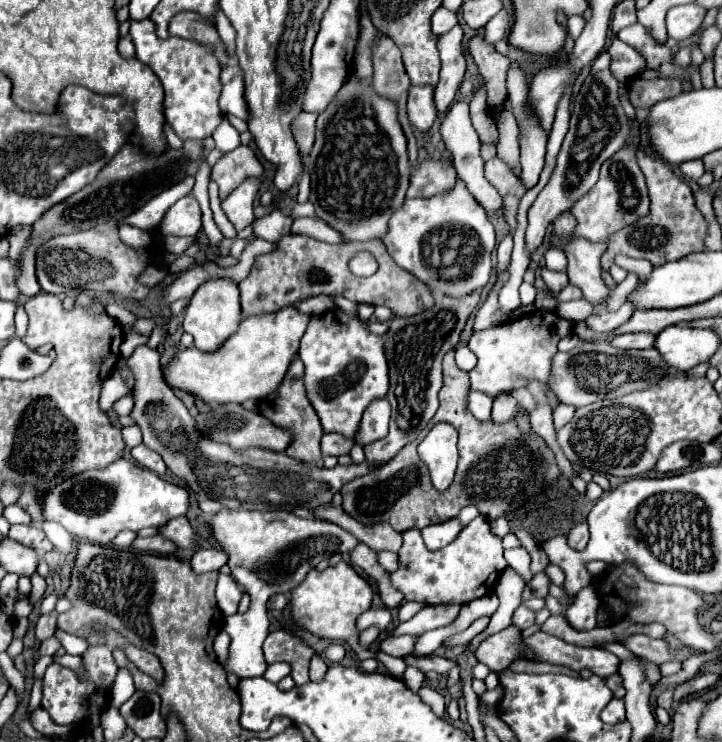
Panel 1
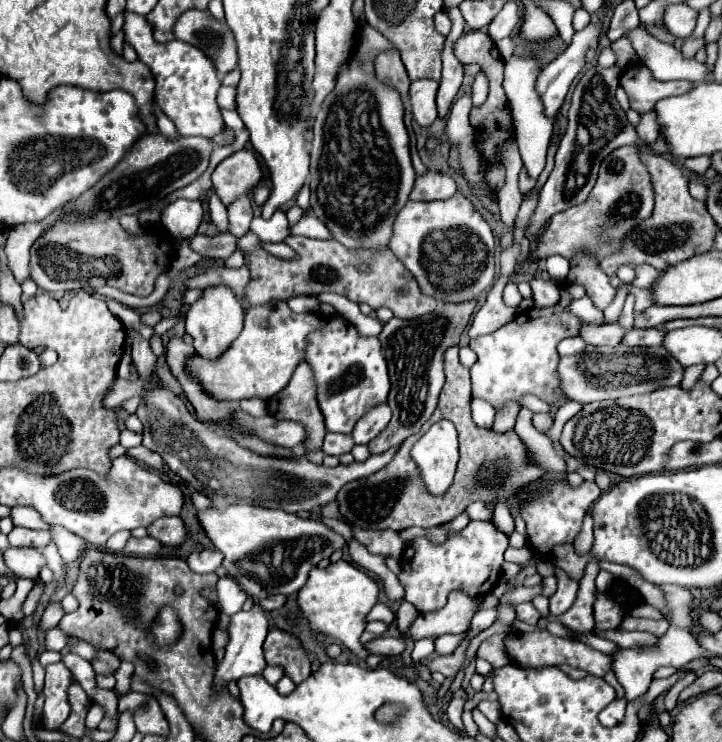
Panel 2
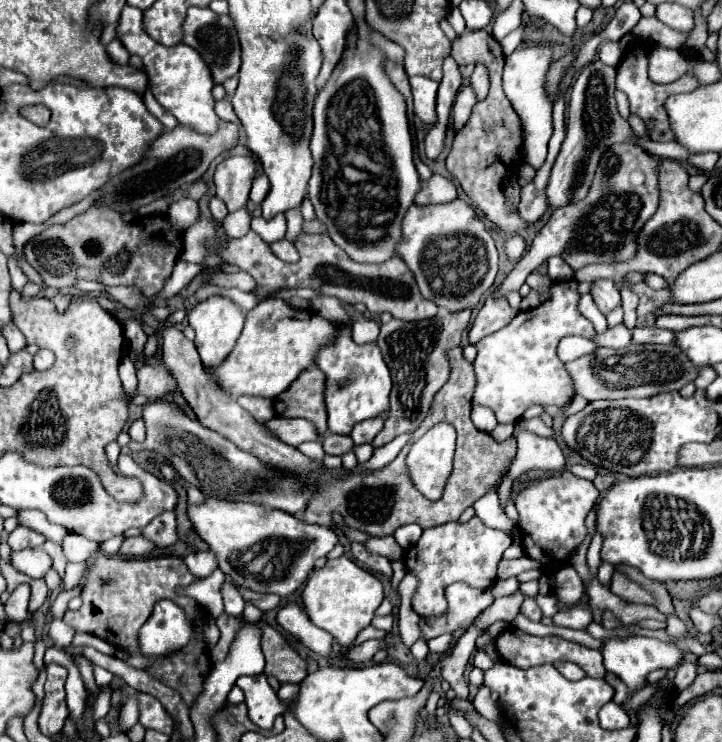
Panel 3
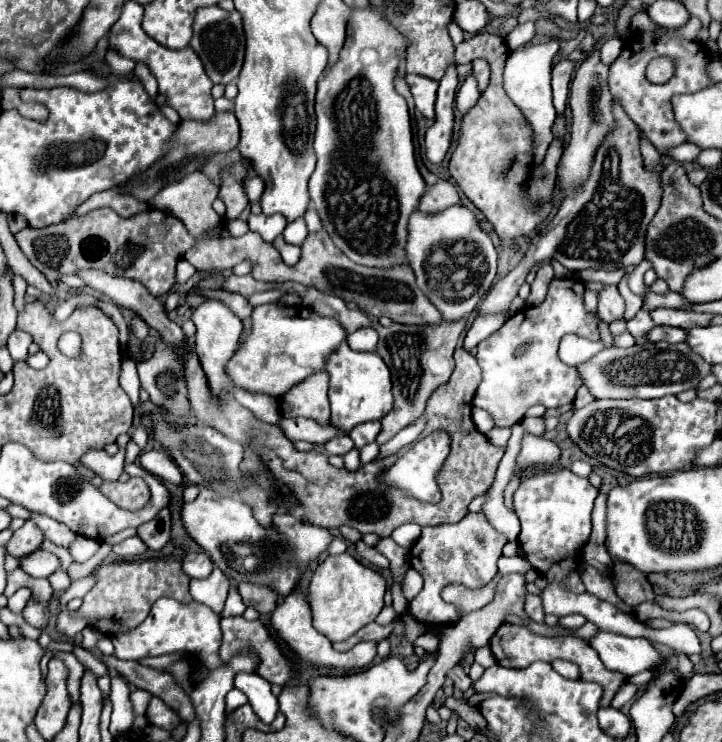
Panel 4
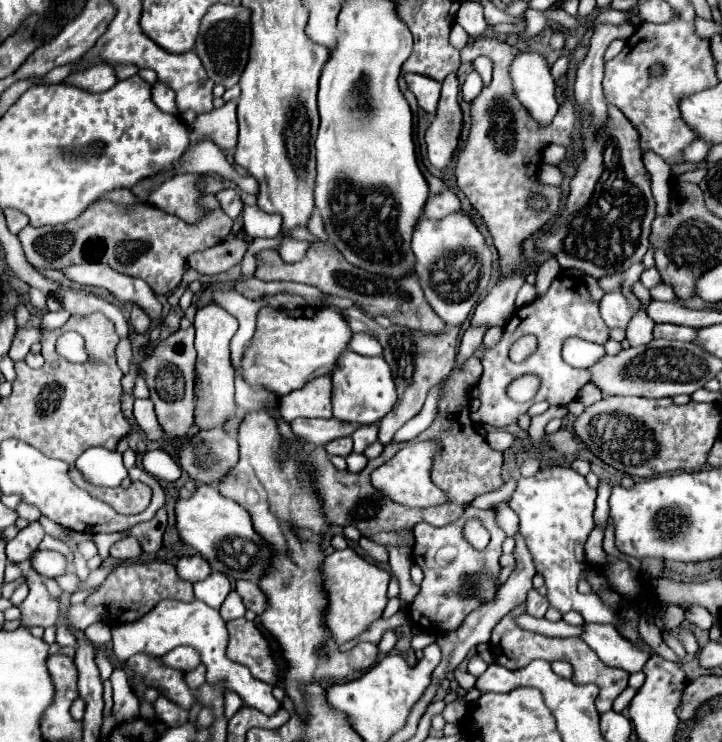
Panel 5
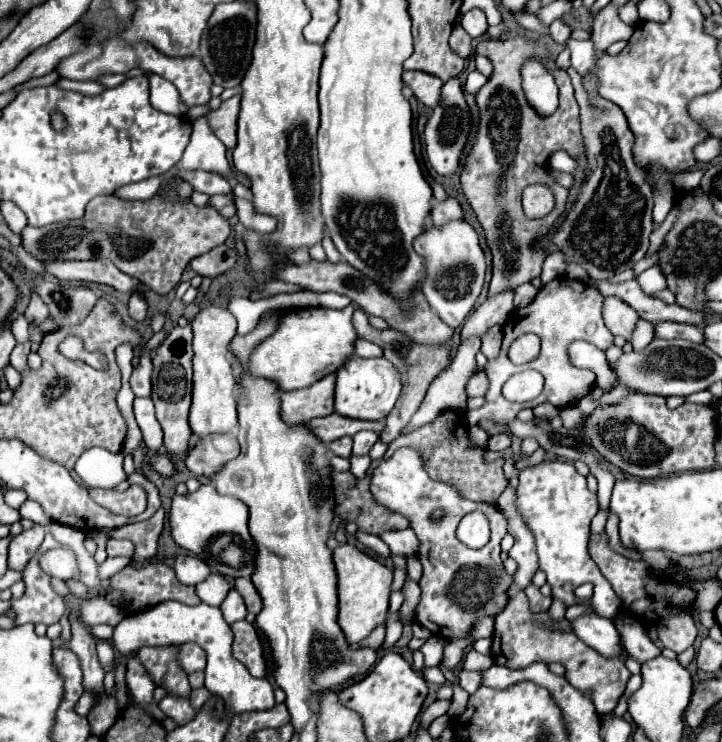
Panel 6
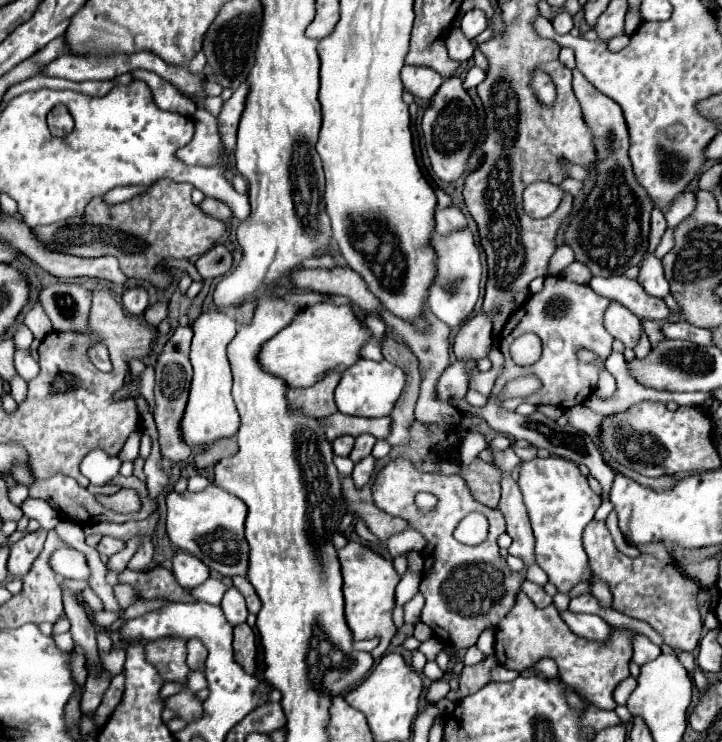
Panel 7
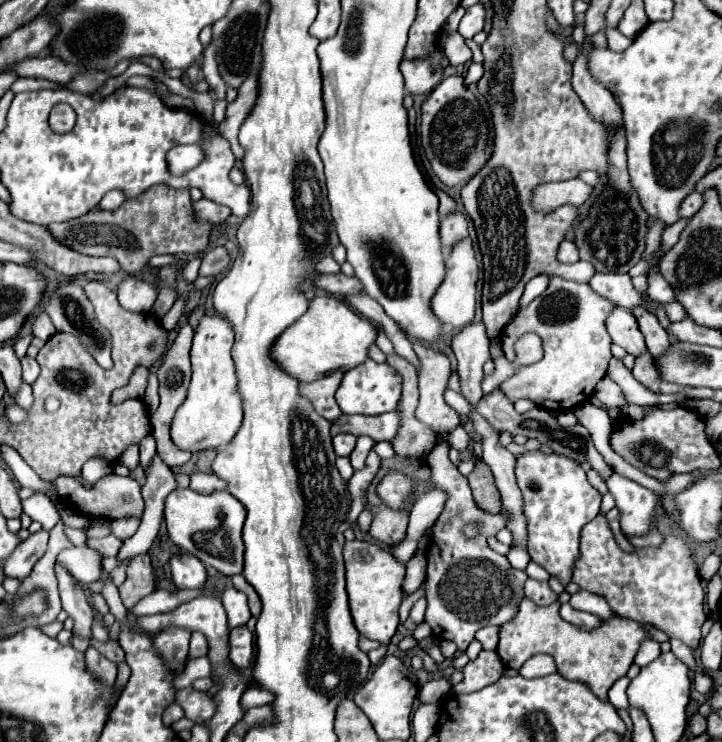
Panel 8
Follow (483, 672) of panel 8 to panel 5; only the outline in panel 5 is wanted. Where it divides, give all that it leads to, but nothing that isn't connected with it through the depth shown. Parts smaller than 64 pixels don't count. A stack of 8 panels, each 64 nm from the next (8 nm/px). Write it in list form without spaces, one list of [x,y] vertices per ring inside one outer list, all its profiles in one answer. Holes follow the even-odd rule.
[[[456,670],[454,676],[456,676],[458,684],[460,684],[466,692],[470,692],[470,690],[474,688],[474,684],[476,684],[476,676],[472,676],[470,672],[460,672],[460,670]]]

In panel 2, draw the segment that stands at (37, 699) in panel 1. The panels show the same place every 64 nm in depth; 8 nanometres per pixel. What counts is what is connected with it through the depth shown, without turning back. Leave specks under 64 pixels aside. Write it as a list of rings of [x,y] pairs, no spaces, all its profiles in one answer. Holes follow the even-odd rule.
[[[38,655],[32,663],[33,679],[35,681],[34,689],[37,694],[42,692],[44,686],[45,669],[40,665],[38,661]]]

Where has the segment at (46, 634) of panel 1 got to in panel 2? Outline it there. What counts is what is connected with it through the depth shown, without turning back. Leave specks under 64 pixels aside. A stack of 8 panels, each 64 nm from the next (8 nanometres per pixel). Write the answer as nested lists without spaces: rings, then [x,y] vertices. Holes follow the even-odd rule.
[[[56,602],[56,604],[50,604],[42,616],[42,622],[40,622],[40,628],[42,630],[50,630],[54,626],[58,626],[58,622],[62,620],[64,616],[64,610],[62,610],[62,604]]]

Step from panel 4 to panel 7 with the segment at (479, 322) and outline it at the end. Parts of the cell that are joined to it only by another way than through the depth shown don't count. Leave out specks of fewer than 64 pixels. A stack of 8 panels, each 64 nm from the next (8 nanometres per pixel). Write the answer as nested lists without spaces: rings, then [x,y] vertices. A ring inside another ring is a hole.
[[[454,362],[448,366],[448,370],[440,376],[436,392],[438,398],[444,402],[464,398],[468,392],[468,372],[474,368],[472,362]]]

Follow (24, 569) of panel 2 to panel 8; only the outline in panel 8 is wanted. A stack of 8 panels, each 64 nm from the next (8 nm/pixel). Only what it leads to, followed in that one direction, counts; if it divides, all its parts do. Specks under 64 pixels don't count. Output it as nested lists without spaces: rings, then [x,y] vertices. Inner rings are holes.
[[[90,546],[68,548],[68,550],[60,552],[60,556],[58,556],[58,562],[64,568],[68,568],[68,572],[72,572],[72,576],[78,578],[82,584],[90,584],[100,578],[102,560],[104,560],[104,556]]]

